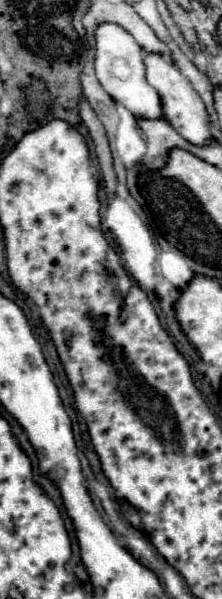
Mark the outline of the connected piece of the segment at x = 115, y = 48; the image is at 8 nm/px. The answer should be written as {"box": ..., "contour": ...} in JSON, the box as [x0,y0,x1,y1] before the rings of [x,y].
{"box":[95,22,163,118],"contour":[[[113,22],[99,24],[95,30],[95,40],[97,40],[95,42],[95,48],[97,48],[95,50],[95,72],[105,92],[113,100],[121,102],[133,116],[161,118],[163,110],[161,110],[159,94],[145,80],[145,64],[143,64],[145,50],[133,40],[129,32],[125,32],[119,24],[113,24]]]}

